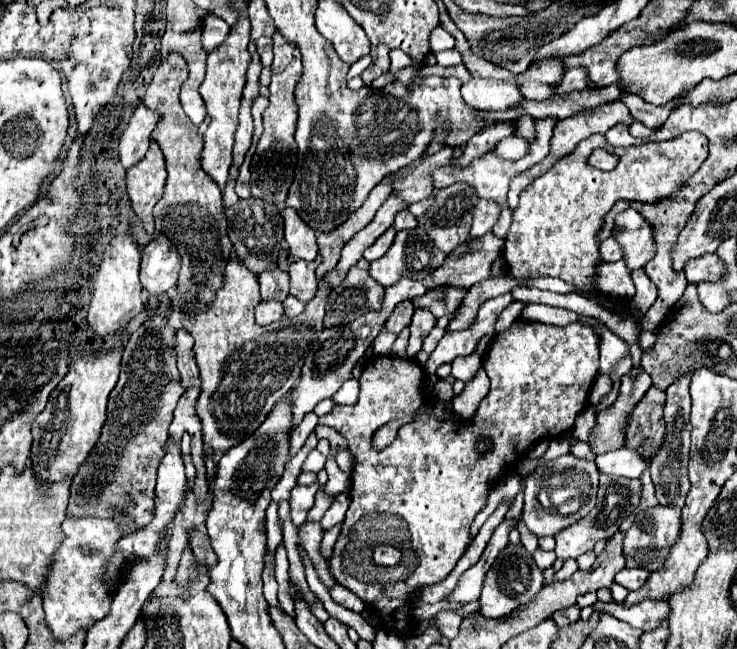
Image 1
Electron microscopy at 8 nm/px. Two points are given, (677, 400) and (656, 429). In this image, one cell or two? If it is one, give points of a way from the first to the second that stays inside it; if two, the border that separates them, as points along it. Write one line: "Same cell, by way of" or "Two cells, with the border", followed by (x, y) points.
Two cells, with the border (649, 464), (661, 452), (667, 433), (667, 421), (664, 417), (667, 401), (666, 392)

